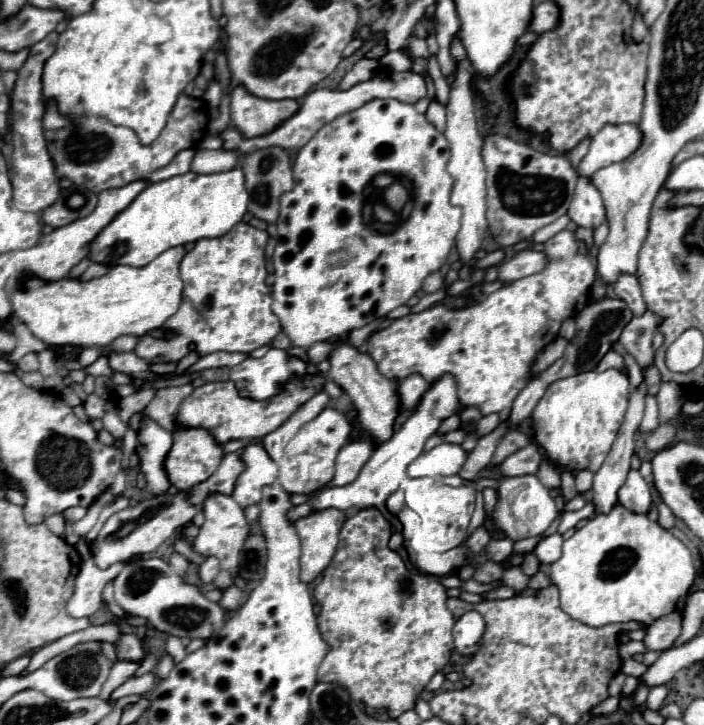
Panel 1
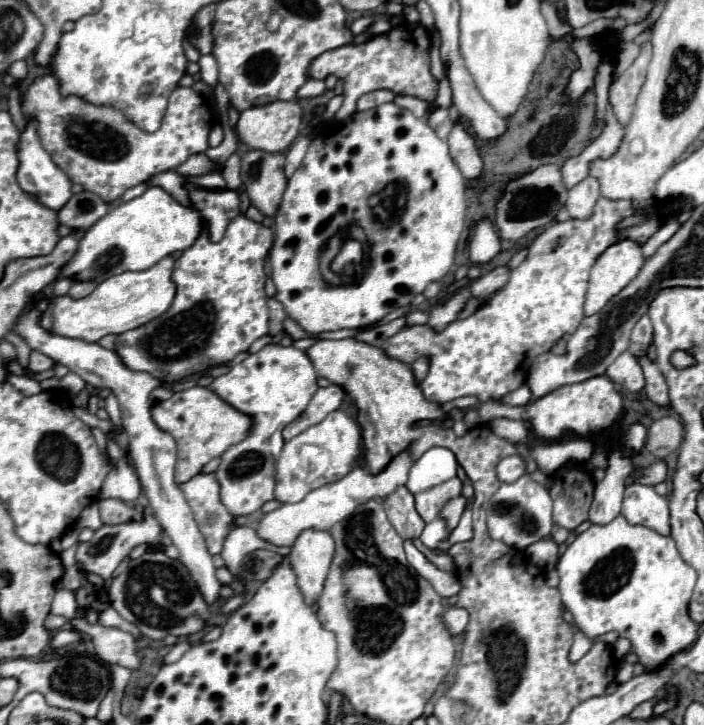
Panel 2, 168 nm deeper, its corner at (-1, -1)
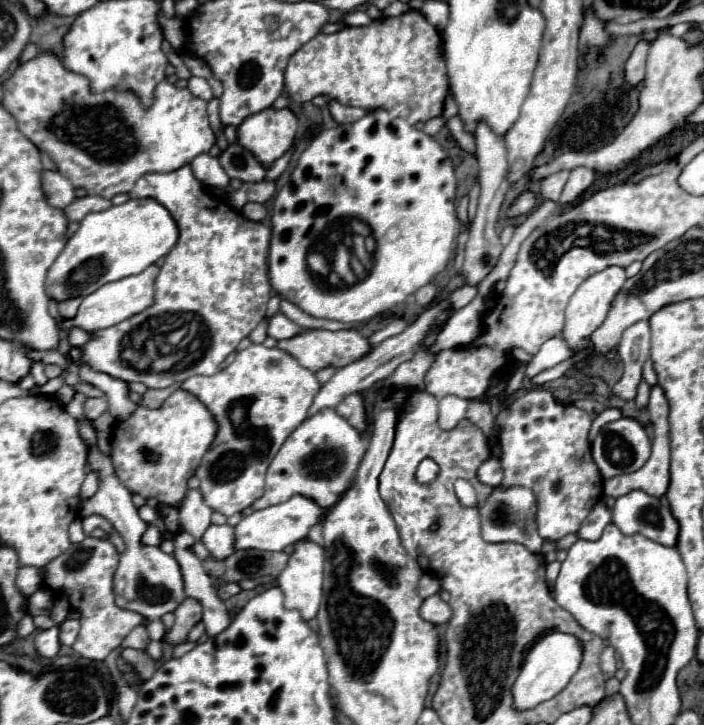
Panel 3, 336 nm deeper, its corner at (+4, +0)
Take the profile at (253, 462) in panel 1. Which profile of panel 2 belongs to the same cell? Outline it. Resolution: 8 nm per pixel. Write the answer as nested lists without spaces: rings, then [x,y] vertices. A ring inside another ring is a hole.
[[[266,345],[262,351],[248,355],[242,363],[234,365],[228,373],[216,377],[210,389],[238,411],[254,417],[250,435],[222,453],[222,461],[216,469],[216,479],[220,483],[220,495],[226,509],[236,517],[250,515],[266,501],[274,499],[276,461],[284,445],[282,429],[306,409],[316,393],[316,371],[306,351],[292,345]]]

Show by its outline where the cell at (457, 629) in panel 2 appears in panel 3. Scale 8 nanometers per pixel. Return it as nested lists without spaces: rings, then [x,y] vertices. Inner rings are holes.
[[[439,594],[425,598],[421,608],[419,608],[419,612],[421,612],[421,618],[431,622],[431,624],[447,624],[451,620],[451,616],[453,616],[449,604],[443,602],[439,598]]]

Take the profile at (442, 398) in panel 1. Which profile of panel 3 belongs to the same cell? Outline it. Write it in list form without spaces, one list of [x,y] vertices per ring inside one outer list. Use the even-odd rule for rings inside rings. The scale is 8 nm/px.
[[[293,496],[291,500],[283,502],[283,504],[275,504],[263,510],[257,510],[249,516],[243,516],[243,520],[233,528],[235,538],[233,538],[233,548],[235,550],[247,550],[247,548],[255,548],[255,550],[269,550],[269,552],[281,552],[285,550],[289,544],[295,544],[297,540],[305,538],[309,528],[315,526],[317,522],[321,522],[321,518],[325,516],[325,510],[319,508],[313,500],[305,498],[305,496]]]

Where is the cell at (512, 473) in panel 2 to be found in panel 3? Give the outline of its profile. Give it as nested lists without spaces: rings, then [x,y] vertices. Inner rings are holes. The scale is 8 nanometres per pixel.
[[[489,458],[481,464],[481,468],[477,470],[477,478],[487,484],[487,486],[499,486],[501,480],[503,480],[503,472],[501,472],[501,466],[499,466],[499,460],[497,458]]]

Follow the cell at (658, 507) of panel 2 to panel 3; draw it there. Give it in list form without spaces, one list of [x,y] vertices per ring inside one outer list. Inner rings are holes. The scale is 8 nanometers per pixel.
[[[641,490],[617,498],[611,510],[611,522],[625,534],[643,534],[671,548],[677,544],[679,522],[671,514],[671,508]]]

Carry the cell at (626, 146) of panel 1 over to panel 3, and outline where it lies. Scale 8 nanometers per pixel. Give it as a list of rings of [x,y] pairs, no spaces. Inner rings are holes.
[[[561,170],[561,172],[557,172],[557,174],[547,176],[547,178],[541,182],[541,188],[539,188],[541,198],[545,198],[545,200],[559,200],[559,194],[561,194],[567,178],[569,178],[569,170]]]

